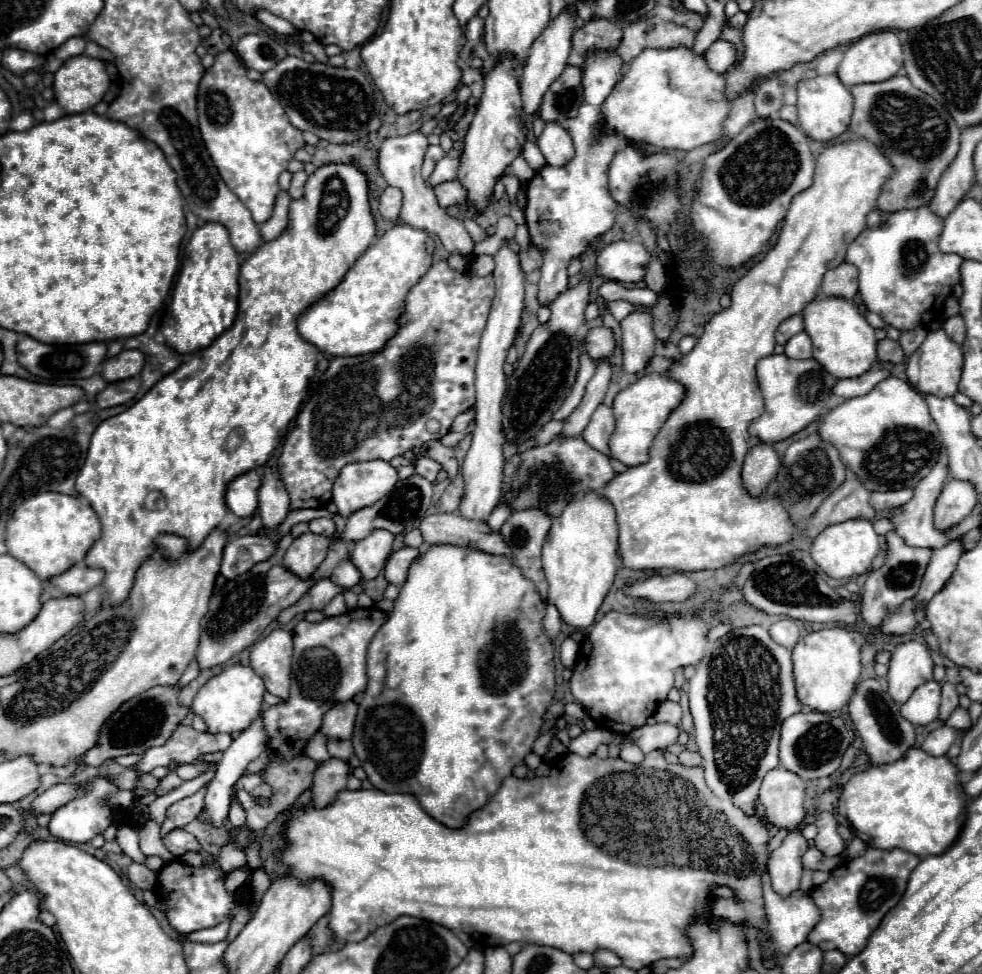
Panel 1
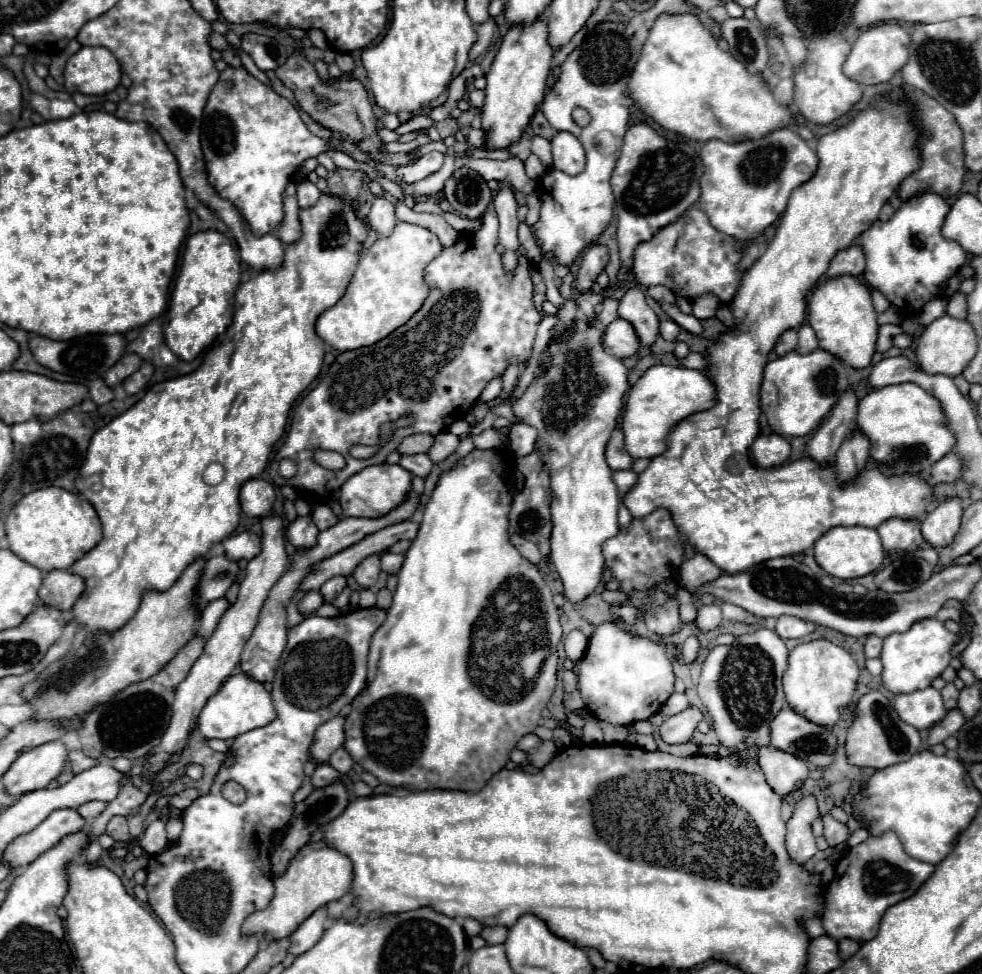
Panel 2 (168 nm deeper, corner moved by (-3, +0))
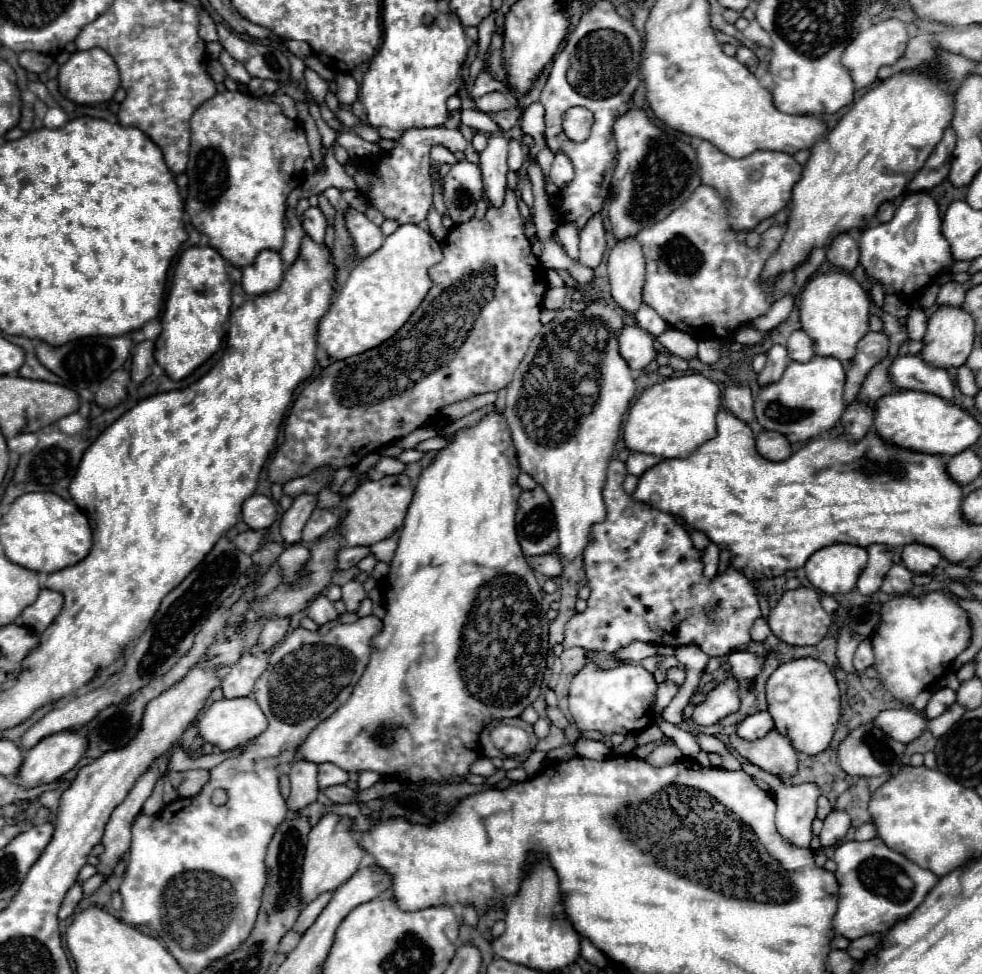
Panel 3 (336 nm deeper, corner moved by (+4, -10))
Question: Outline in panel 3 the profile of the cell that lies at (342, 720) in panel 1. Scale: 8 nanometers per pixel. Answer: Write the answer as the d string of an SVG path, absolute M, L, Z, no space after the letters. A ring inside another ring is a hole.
M297 758L289 768L291 778L291 794L287 798L287 806L293 812L303 810L311 802L317 800L319 784L317 784L319 768L315 762L309 762L305 758Z

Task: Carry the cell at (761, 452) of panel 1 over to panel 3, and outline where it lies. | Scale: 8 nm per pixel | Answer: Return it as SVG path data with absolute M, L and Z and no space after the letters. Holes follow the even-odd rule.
M763 430L757 436L757 452L767 460L777 462L777 460L785 460L791 456L791 446L783 434Z

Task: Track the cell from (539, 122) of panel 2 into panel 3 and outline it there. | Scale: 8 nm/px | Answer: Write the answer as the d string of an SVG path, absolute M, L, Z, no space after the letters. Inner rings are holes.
M543 148L539 154L537 154L537 162L539 162L539 166L541 166L541 170L543 170L543 174L547 176L549 174L549 166L551 166L551 162L553 162L553 152L549 150L549 148Z

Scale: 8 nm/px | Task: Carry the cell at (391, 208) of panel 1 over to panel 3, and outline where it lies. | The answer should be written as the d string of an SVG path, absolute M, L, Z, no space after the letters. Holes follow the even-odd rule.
M349 208L345 214L345 220L347 220L347 228L349 228L349 234L353 238L353 244L355 244L355 250L359 256L365 258L371 252L381 248L385 236L383 236L381 228L377 224L373 224L363 212Z

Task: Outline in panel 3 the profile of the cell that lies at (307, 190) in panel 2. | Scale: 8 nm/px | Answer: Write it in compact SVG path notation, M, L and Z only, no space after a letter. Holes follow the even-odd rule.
M307 208L303 212L303 228L305 232L315 240L315 242L321 242L323 236L325 236L325 228L327 228L327 220L323 216L323 212L319 208Z

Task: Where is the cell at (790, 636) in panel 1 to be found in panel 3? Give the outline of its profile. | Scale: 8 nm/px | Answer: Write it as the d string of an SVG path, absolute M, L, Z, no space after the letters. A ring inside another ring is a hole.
M801 588L801 590L789 590L783 592L779 602L769 614L769 628L771 632L785 644L791 646L813 646L821 642L829 632L829 614L821 606L821 594L815 588Z

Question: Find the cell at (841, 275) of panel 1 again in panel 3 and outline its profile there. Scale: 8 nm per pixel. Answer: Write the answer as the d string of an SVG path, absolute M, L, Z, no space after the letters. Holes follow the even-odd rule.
M839 234L827 248L827 262L837 270L853 272L859 264L859 246L853 234Z

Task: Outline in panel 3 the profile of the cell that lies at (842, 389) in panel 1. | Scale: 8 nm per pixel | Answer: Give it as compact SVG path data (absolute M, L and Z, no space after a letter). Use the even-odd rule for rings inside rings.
M901 356L895 358L889 366L889 380L899 390L919 390L929 392L939 398L945 398L953 404L953 384L947 376L947 370L927 366L919 356Z

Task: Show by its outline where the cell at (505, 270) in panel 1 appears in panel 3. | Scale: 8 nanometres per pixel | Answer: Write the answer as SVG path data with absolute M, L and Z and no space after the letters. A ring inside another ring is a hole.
M503 136L489 138L487 148L481 152L481 172L483 172L483 186L487 194L487 202L493 208L501 208L505 200L505 186L507 186L507 150L509 142Z

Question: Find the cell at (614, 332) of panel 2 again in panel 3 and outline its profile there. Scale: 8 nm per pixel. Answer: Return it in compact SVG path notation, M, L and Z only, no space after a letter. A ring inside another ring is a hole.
M625 326L619 332L619 354L631 370L643 370L655 358L653 340L641 328Z

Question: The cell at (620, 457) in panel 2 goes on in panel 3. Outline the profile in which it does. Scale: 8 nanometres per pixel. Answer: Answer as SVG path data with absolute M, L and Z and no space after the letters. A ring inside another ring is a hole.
M609 460L607 484L603 490L607 518L593 526L593 544L589 544L583 554L583 568L587 574L587 584L591 588L591 596L587 600L589 606L583 614L575 614L567 622L563 646L581 646L595 652L617 652L627 644L641 640L669 644L675 648L683 644L697 644L709 656L725 656L733 650L745 650L749 644L749 628L753 620L761 616L757 590L755 586L751 586L751 580L735 568L727 568L725 574L707 580L703 576L703 554L693 546L683 524L673 516L647 504L635 502L629 494L625 494L625 490L621 490L625 476L625 462Z

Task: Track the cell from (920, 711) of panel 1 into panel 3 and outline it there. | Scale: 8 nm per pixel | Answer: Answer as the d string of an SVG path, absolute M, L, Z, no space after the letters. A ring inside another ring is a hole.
M903 708L903 710L885 710L875 718L875 722L881 726L881 730L885 730L885 734L897 738L897 742L909 744L925 732L929 720L915 710Z

